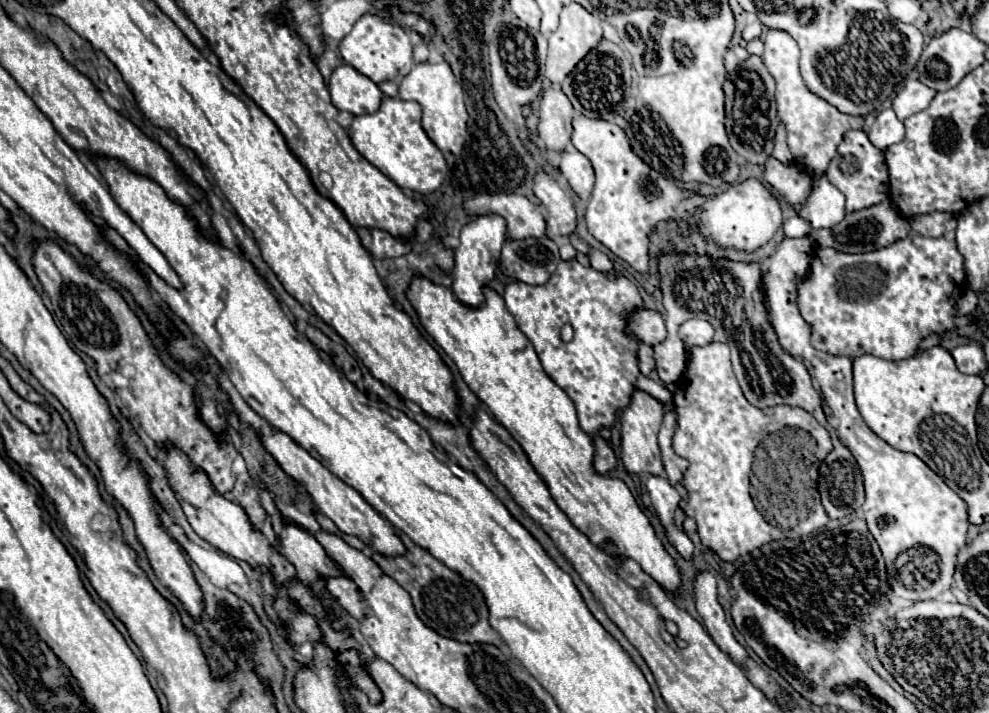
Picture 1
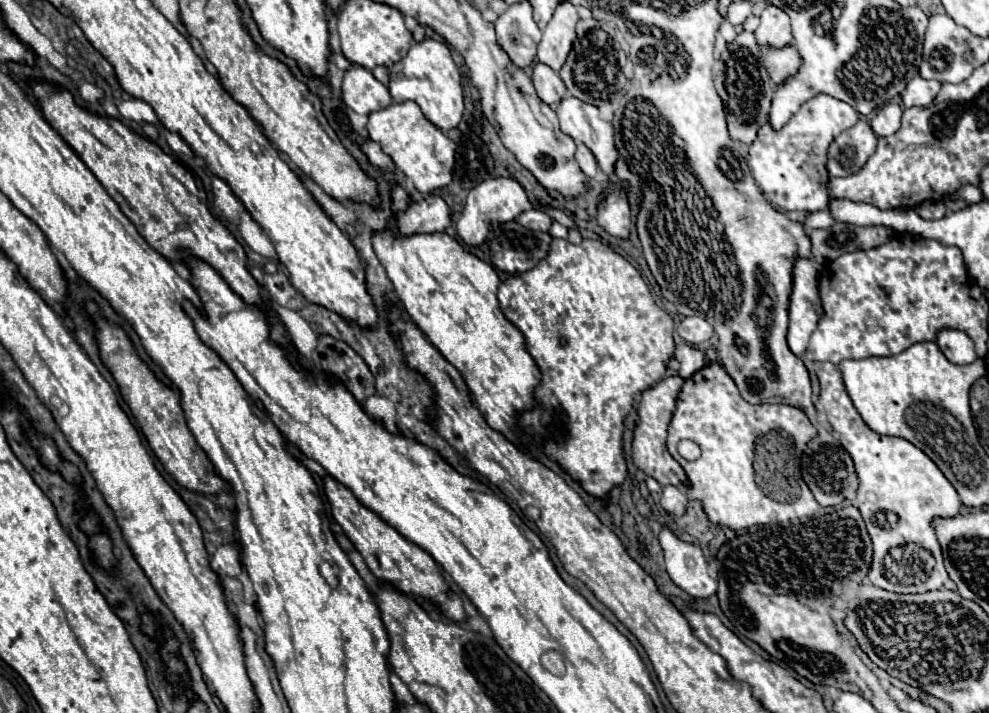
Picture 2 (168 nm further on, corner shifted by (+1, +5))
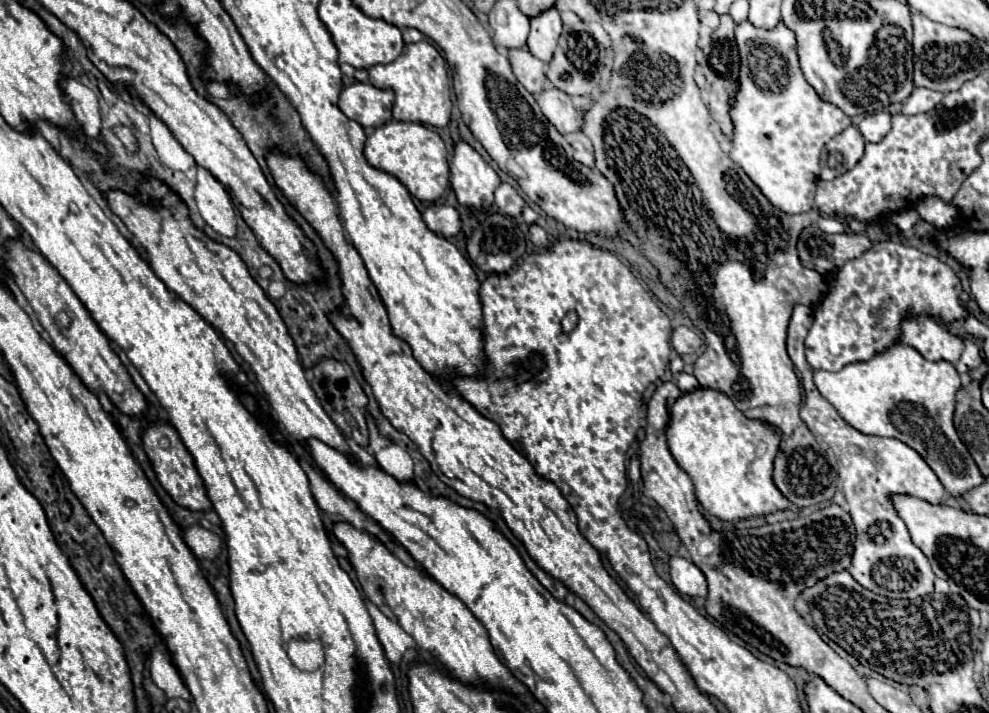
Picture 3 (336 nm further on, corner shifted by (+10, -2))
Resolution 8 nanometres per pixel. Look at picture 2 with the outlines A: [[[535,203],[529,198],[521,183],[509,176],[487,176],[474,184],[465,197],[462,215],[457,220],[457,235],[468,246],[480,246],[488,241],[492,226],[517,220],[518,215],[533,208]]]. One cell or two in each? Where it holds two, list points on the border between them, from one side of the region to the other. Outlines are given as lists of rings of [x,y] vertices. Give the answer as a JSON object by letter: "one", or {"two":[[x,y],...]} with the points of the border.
{"A":"one"}

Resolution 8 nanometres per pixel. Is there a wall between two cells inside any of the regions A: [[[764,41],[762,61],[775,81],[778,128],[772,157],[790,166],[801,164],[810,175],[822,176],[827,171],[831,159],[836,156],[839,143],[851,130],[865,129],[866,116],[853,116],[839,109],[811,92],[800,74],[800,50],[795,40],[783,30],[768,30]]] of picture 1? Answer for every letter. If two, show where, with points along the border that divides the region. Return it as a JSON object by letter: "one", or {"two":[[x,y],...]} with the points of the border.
{"A":{"two":[[779,124],[784,128],[786,146],[794,162]]}}

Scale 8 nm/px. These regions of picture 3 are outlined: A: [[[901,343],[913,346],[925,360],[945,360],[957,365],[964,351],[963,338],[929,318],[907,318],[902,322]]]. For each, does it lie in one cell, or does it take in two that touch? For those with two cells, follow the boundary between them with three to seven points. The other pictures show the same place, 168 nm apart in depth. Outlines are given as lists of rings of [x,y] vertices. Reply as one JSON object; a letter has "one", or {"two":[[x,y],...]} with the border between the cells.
{"A":"one"}

